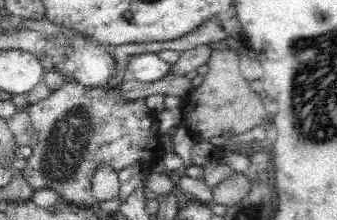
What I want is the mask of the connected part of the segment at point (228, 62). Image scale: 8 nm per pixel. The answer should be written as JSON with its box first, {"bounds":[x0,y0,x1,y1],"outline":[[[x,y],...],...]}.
{"bounds":[182,50,268,142],"outline":[[[217,50],[209,58],[209,71],[202,83],[194,87],[184,99],[182,124],[197,141],[207,142],[212,137],[225,134],[240,135],[254,127],[265,126],[268,112],[267,99],[263,93],[253,91],[249,80],[242,77],[240,55],[242,51]]]}

